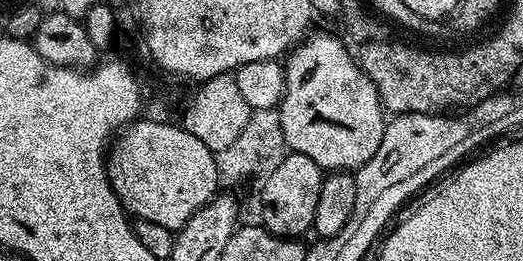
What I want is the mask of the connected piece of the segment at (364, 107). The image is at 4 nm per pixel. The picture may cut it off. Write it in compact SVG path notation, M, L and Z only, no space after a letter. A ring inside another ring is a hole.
M315 32L304 39L303 43L296 48L292 48L285 60L285 90L283 91L283 101L279 103L278 111L280 116L281 130L284 132L284 142L290 151L297 154L305 154L305 158L313 158L313 162L317 162L317 166L326 170L328 173L333 172L351 172L362 168L365 162L369 162L369 158L373 158L373 154L377 154L377 146L381 146L381 138L383 137L383 129L385 127L385 109L377 94L377 86L373 86L373 82L367 77L367 73L363 71L360 61L351 57L351 52L334 36L331 32Z

